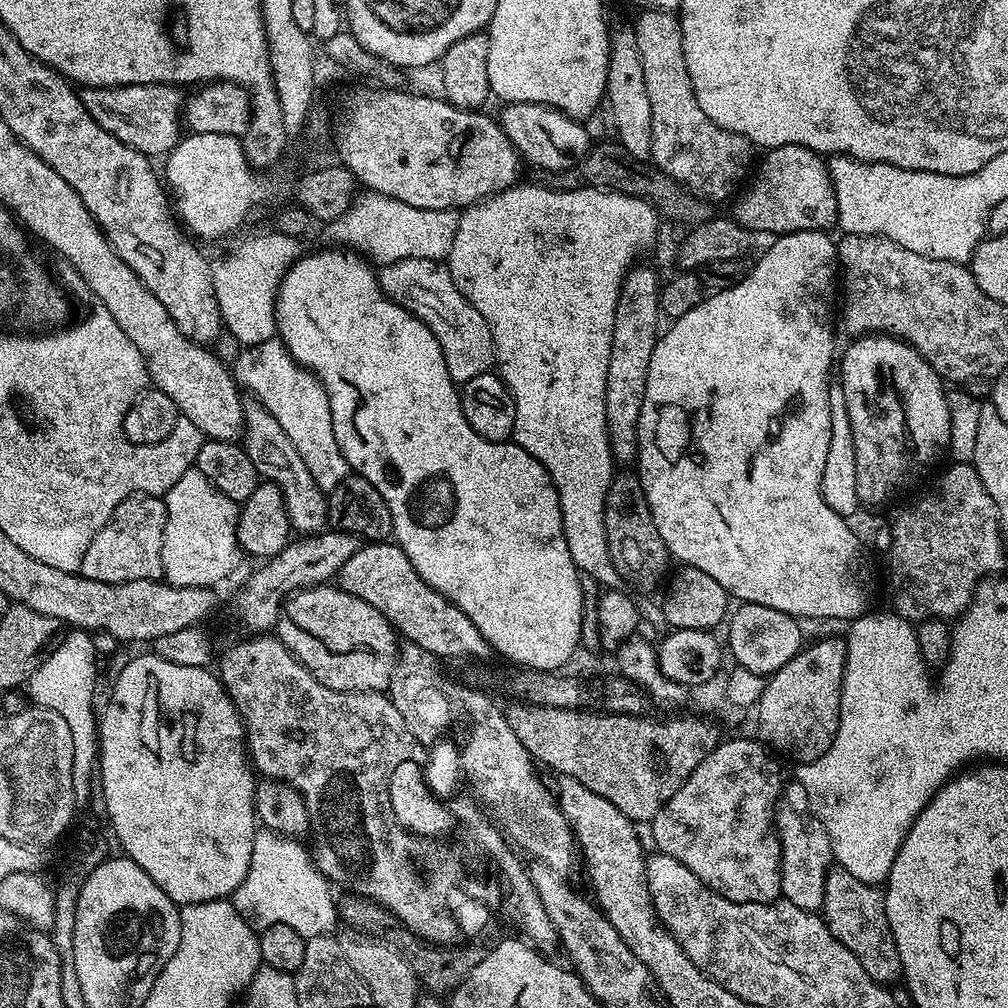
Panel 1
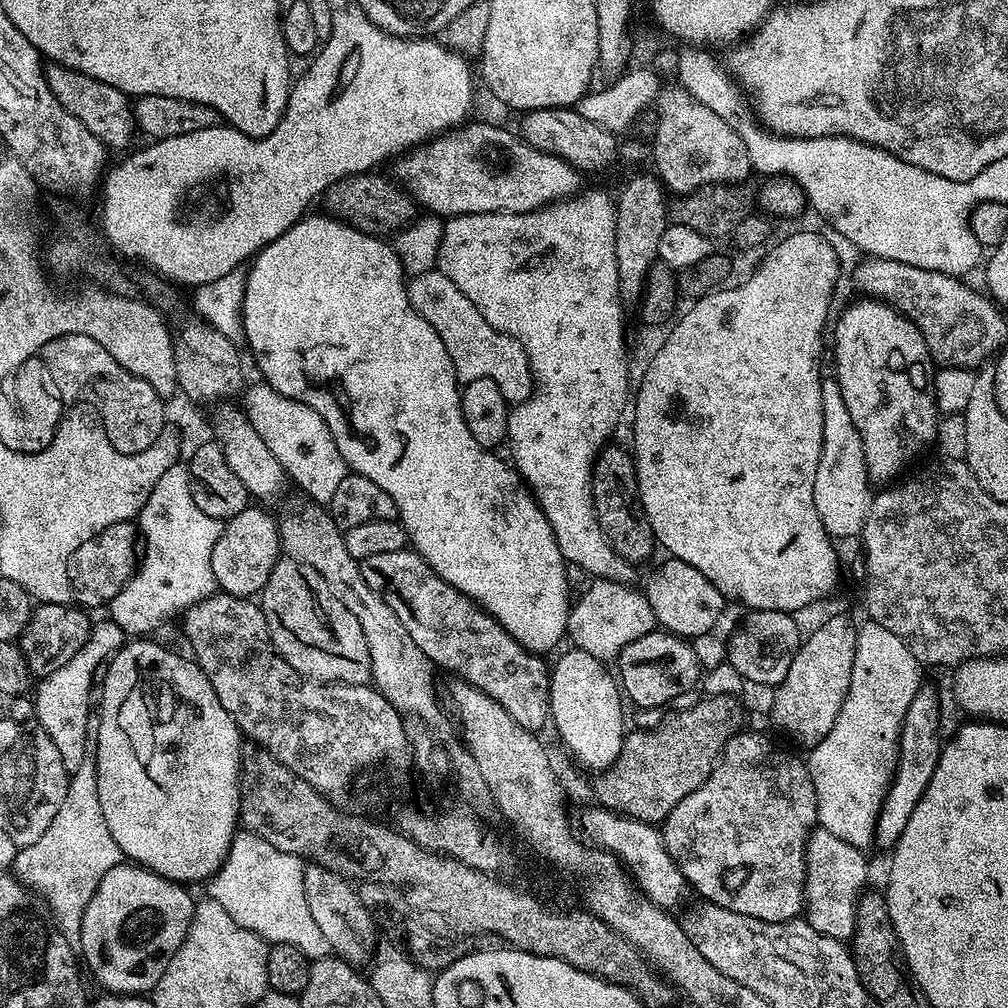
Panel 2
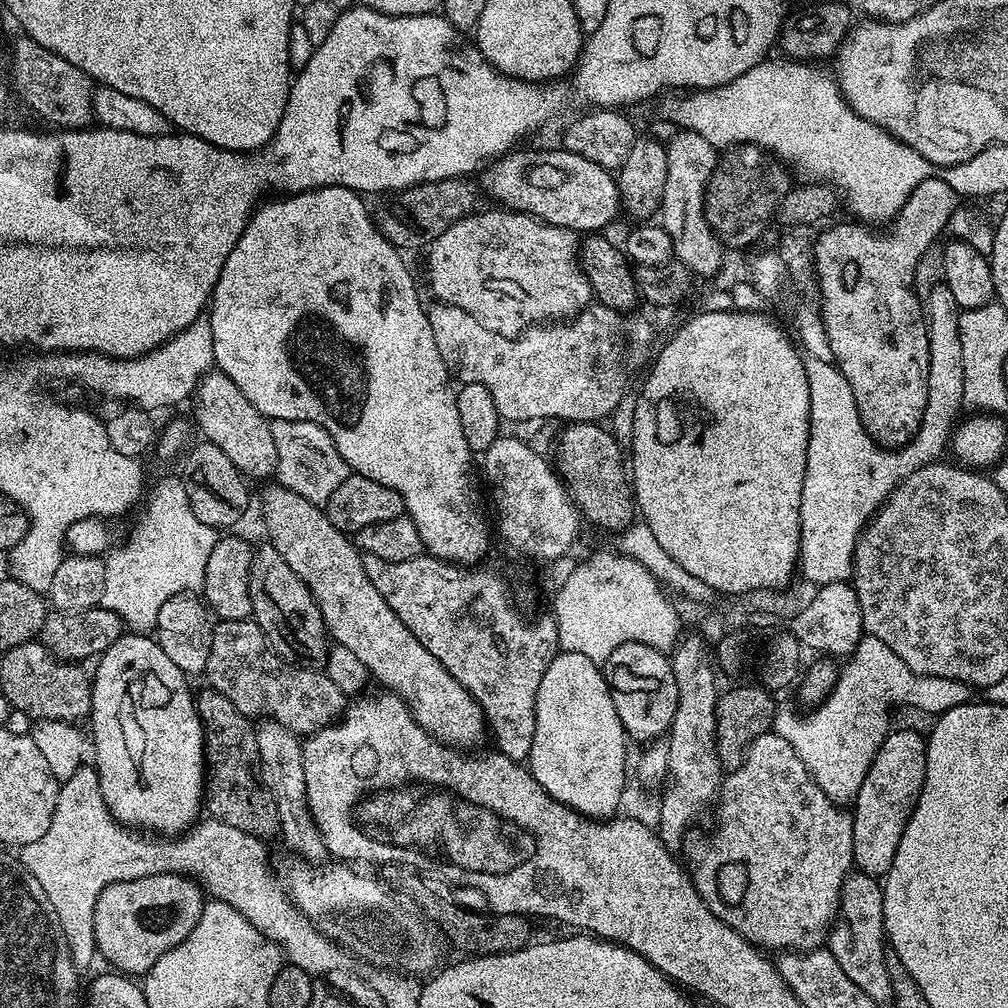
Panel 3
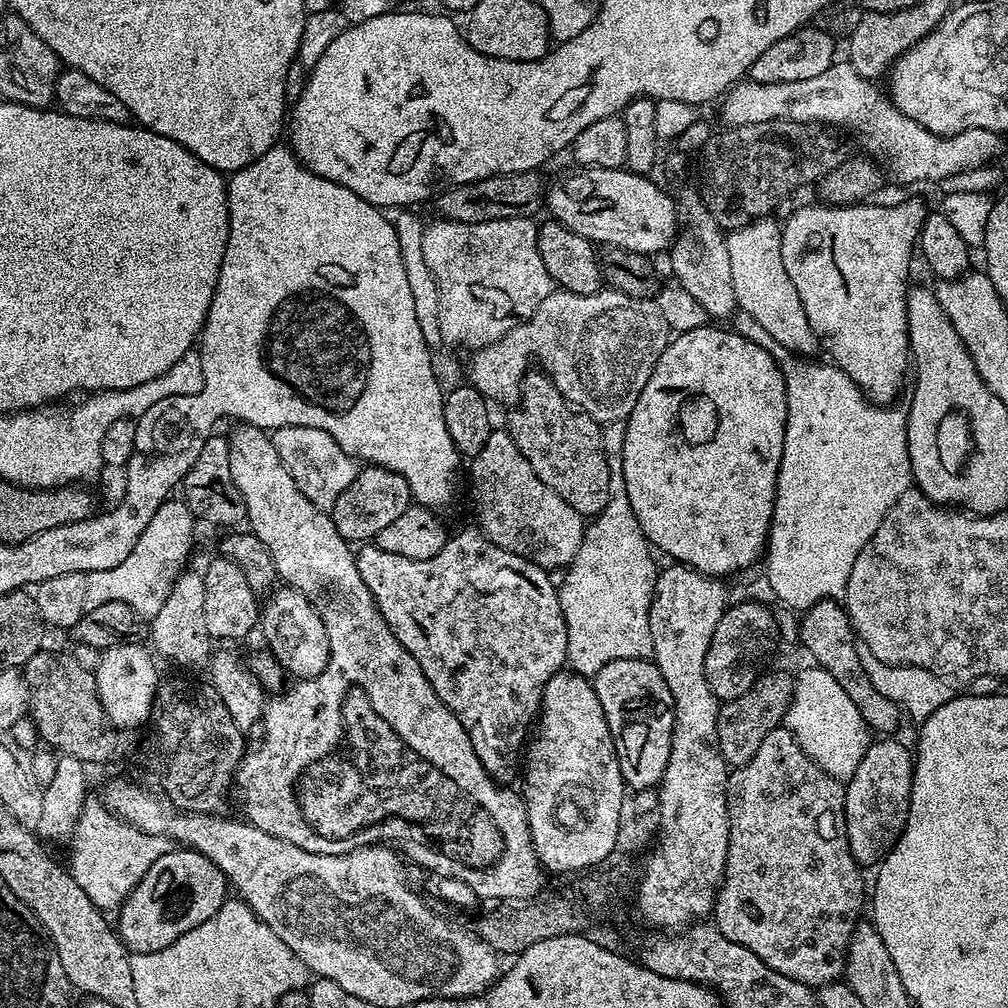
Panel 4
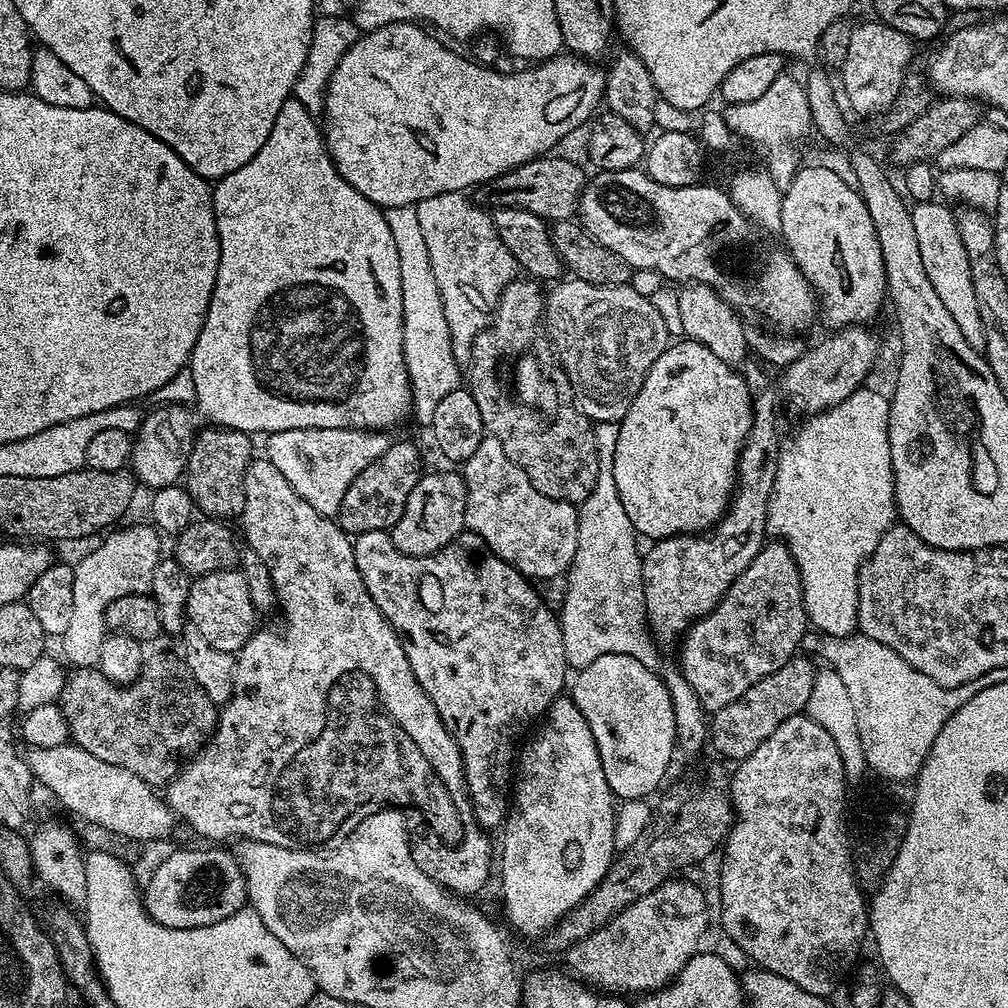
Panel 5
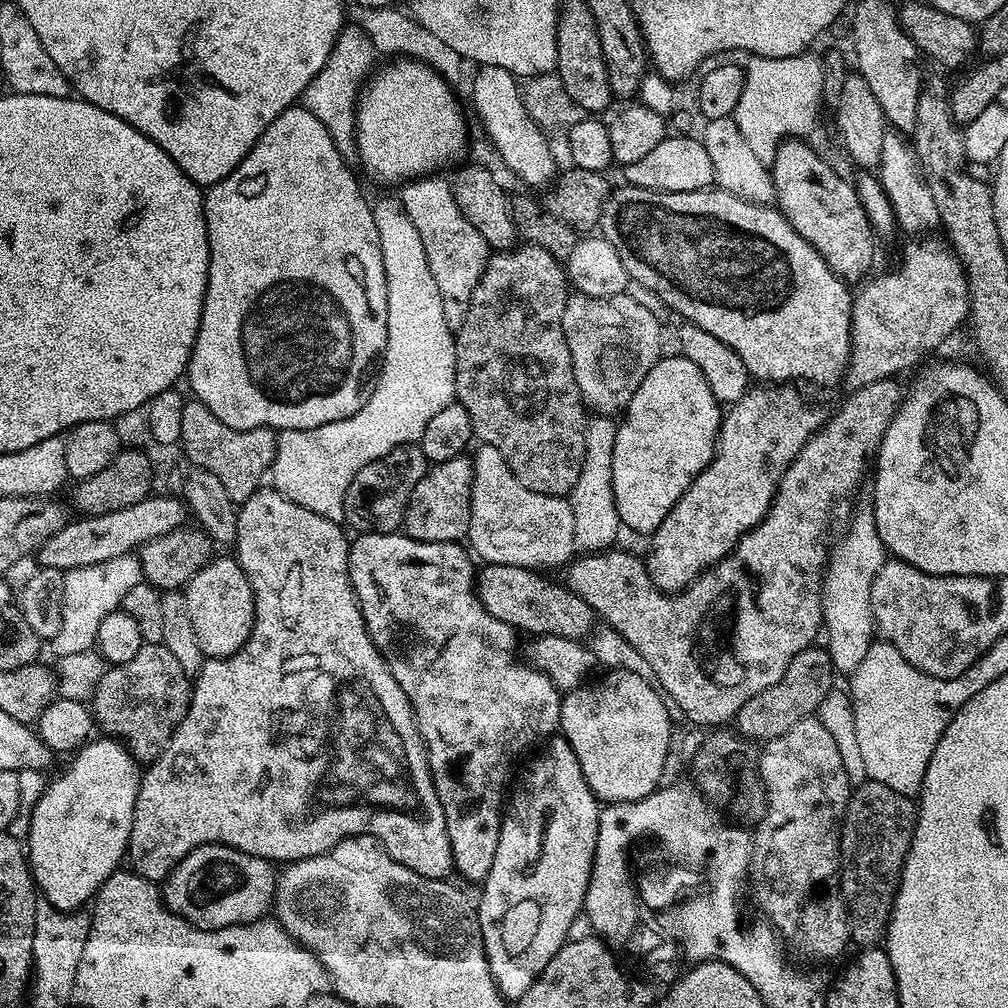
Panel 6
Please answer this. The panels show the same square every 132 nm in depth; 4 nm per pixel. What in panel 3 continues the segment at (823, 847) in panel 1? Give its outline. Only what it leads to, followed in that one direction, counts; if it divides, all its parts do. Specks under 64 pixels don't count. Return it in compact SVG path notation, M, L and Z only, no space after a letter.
M861 872L851 873L844 880L840 894L841 915L846 916L846 930L833 927L826 942L828 951L845 971L846 976L863 990L877 1005L884 1006L893 999L892 979L888 974L888 956L884 934L883 885L872 876Z

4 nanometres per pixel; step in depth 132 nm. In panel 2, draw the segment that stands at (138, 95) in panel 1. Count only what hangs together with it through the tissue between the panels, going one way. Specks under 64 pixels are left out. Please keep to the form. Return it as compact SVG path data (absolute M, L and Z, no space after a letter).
M55 62L49 63L45 67L44 77L50 86L50 94L54 94L54 98L58 98L58 102L62 102L62 106L66 106L66 110L70 110L70 114L74 114L74 118L78 118L78 122L82 122L82 126L86 126L86 130L90 130L90 134L94 134L94 138L101 140L109 149L124 148L131 142L132 135L137 135L134 104L122 90L118 90L114 86L106 86L106 82L98 82L98 78L90 78L90 74L70 70Z

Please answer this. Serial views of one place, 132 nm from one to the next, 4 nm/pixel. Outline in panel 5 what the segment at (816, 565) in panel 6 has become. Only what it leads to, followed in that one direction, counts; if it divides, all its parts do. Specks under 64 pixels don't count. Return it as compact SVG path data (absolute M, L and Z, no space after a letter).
M768 542L760 549L754 562L750 562L750 566L742 570L730 590L726 590L718 606L701 620L695 621L684 633L679 645L678 667L686 682L690 682L690 686L694 688L694 694L698 696L698 702L704 707L705 713L711 714L742 698L742 694L746 694L746 690L750 690L754 682L766 678L766 674L774 674L774 670L782 667L791 656L797 655L800 640L809 628L800 571L788 552L788 545L783 542Z

